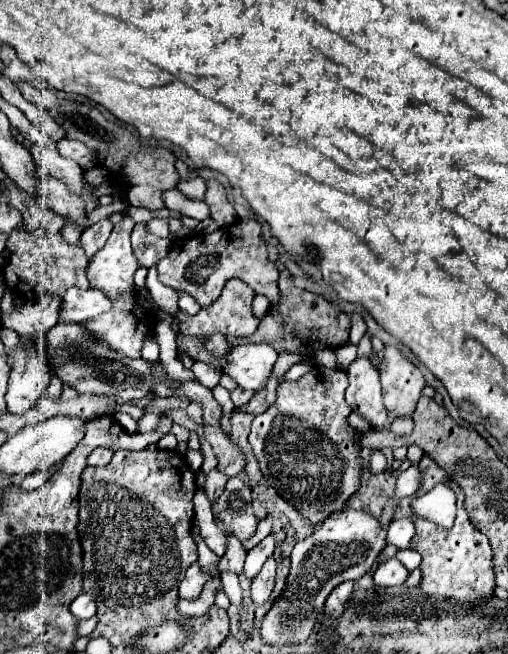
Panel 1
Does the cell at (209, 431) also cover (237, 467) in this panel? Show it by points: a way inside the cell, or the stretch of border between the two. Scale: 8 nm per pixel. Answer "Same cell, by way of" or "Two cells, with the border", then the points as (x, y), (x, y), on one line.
Same cell, by way of (238, 463)

